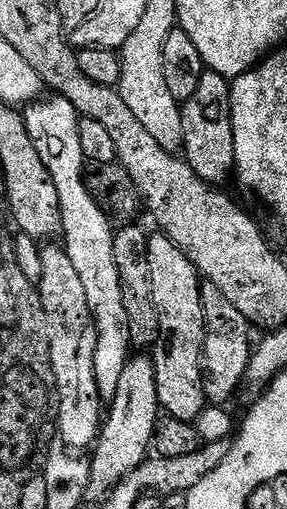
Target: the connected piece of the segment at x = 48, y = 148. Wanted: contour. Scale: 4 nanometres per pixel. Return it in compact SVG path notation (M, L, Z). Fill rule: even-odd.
M53 94L50 97L50 100L34 100L24 109L23 115L27 134L31 134L31 142L35 142L35 150L39 158L43 158L43 166L51 170L51 178L59 194L63 247L87 293L87 306L93 315L93 325L97 327L95 376L102 401L109 402L119 390L119 377L131 359L129 323L125 321L123 310L119 266L115 266L115 228L85 185L87 161L83 145L79 143L81 120L75 106L71 106L71 102L62 96Z

